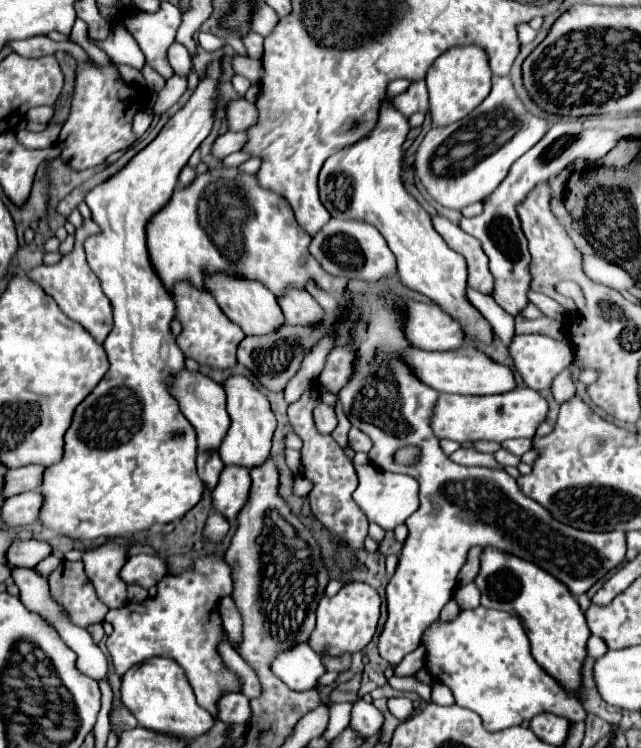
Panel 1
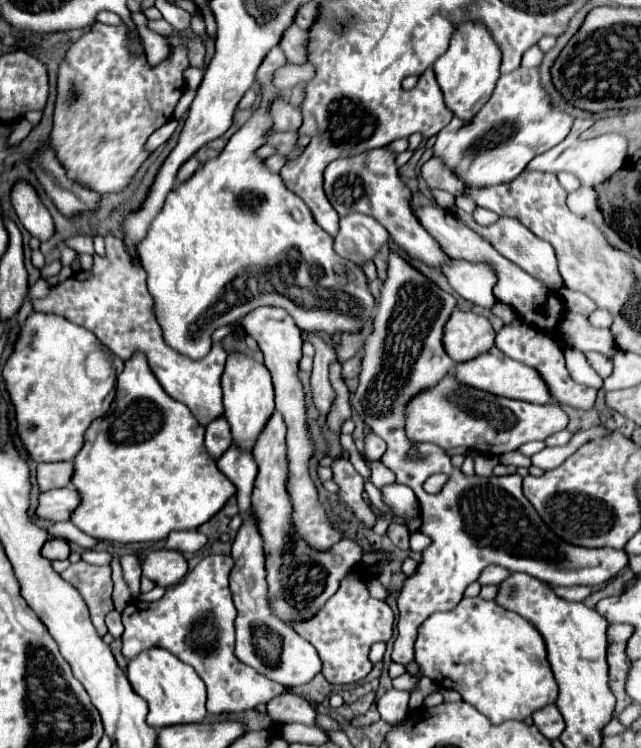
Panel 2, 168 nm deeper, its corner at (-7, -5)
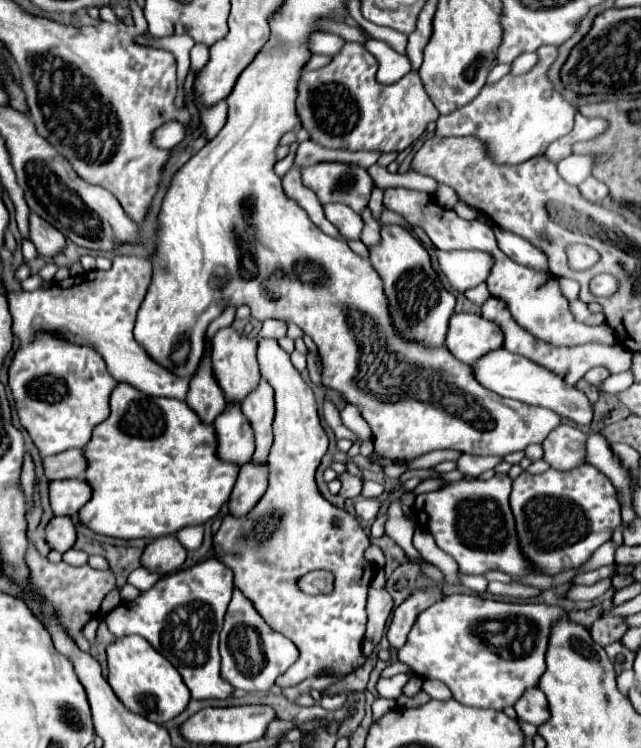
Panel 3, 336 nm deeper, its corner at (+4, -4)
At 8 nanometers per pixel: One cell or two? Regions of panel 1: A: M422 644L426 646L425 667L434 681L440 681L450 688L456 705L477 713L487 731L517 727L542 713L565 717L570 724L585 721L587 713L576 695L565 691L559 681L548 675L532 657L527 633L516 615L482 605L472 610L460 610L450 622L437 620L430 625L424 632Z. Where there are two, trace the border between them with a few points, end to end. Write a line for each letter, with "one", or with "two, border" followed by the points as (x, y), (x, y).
A: one

